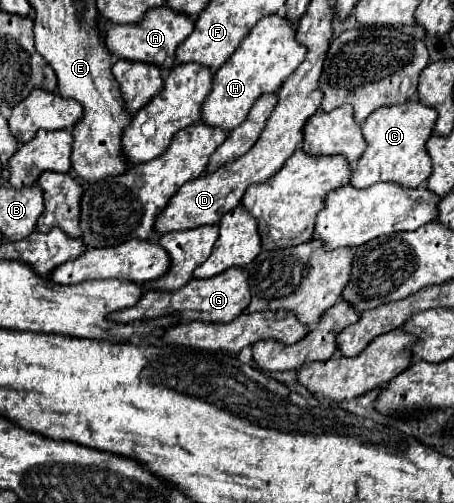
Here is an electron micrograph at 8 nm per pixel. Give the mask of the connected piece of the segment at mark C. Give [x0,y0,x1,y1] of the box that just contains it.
[351,99,437,189]

